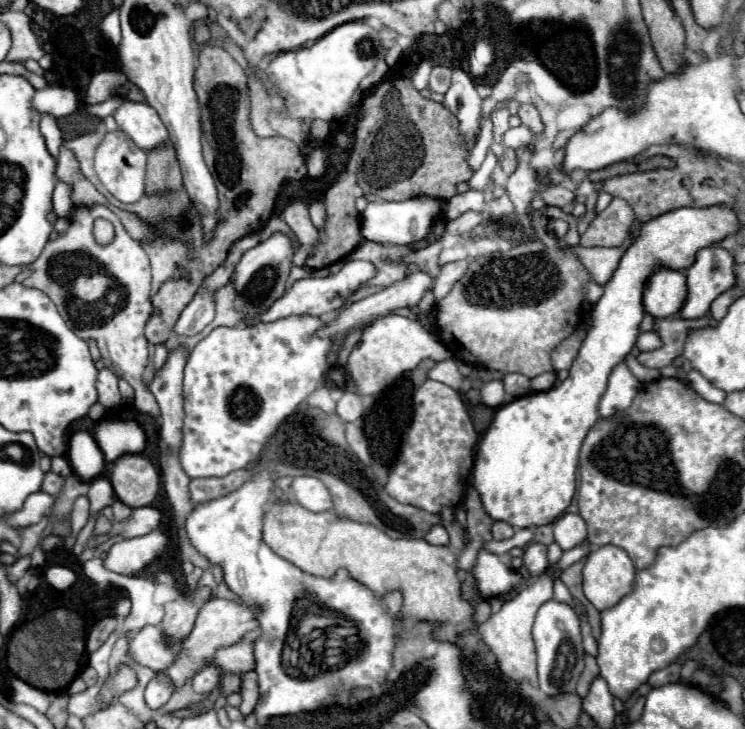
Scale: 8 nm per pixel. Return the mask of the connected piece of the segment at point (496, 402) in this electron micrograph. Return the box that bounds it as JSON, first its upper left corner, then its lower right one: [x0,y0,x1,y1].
[478,381,506,407]

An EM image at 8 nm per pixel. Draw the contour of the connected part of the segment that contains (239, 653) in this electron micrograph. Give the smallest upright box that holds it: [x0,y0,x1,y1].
[204,639,256,673]

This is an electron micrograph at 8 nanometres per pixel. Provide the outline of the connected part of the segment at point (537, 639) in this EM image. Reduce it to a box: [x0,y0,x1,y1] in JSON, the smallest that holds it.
[534,601,584,695]

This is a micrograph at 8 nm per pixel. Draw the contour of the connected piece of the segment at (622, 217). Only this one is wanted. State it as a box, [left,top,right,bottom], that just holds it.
[582,199,634,247]

